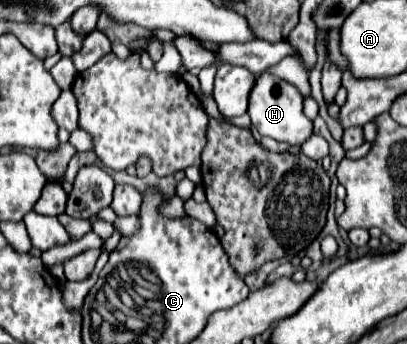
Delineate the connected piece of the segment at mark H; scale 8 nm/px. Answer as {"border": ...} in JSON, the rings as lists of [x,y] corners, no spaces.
{"border":[[[262,73],[256,77],[256,83],[250,91],[248,115],[252,117],[252,125],[258,129],[260,135],[268,135],[276,141],[286,141],[290,145],[302,145],[312,133],[312,121],[302,113],[300,91],[270,73]]]}

